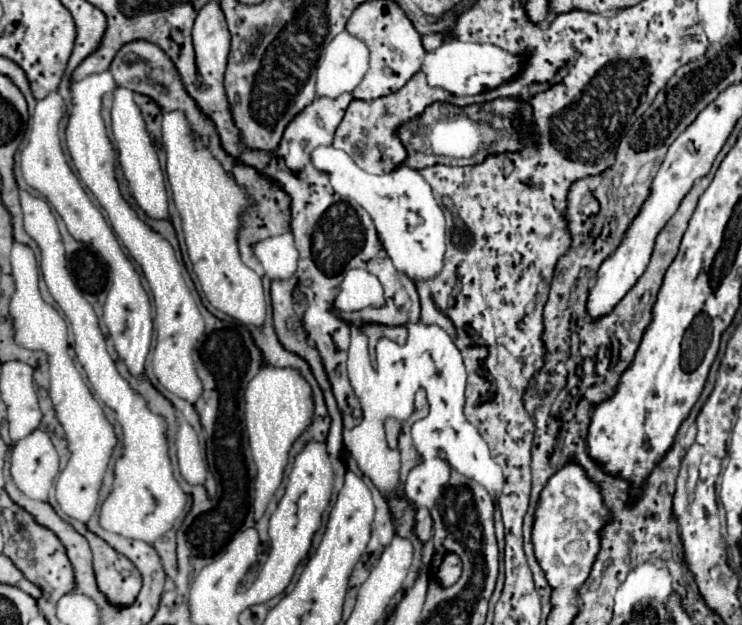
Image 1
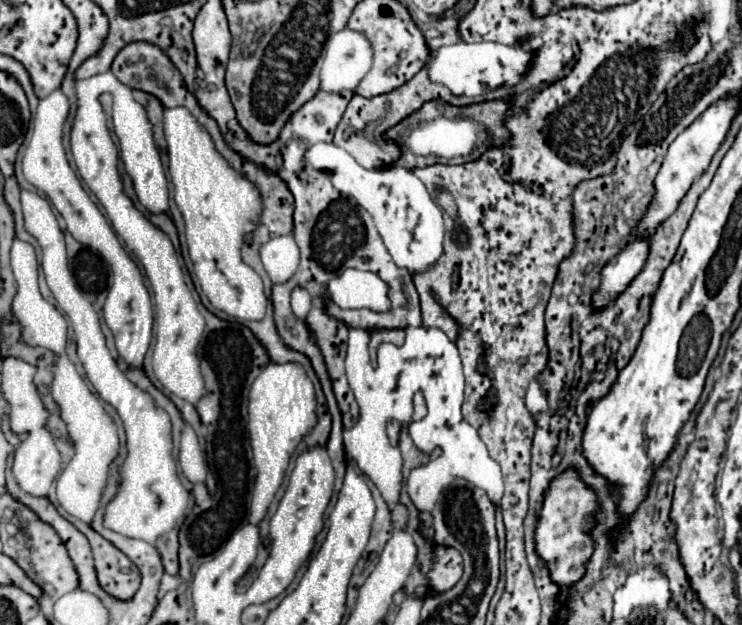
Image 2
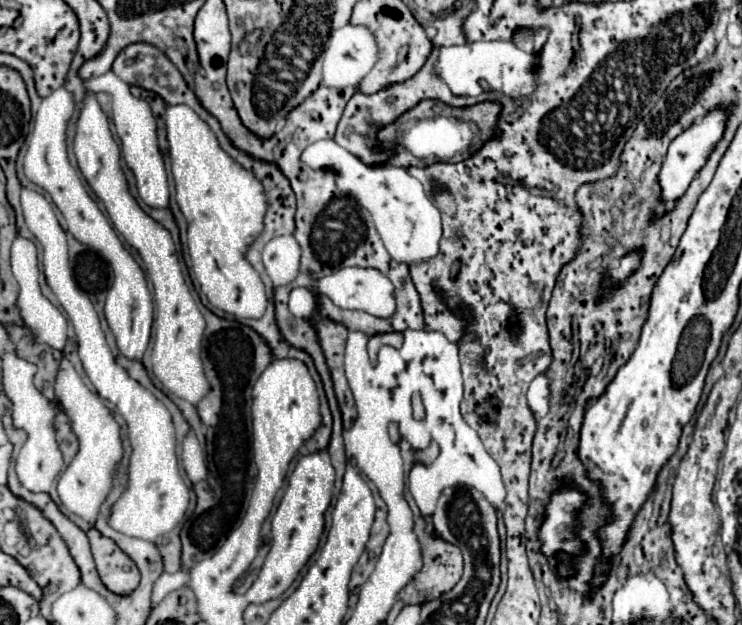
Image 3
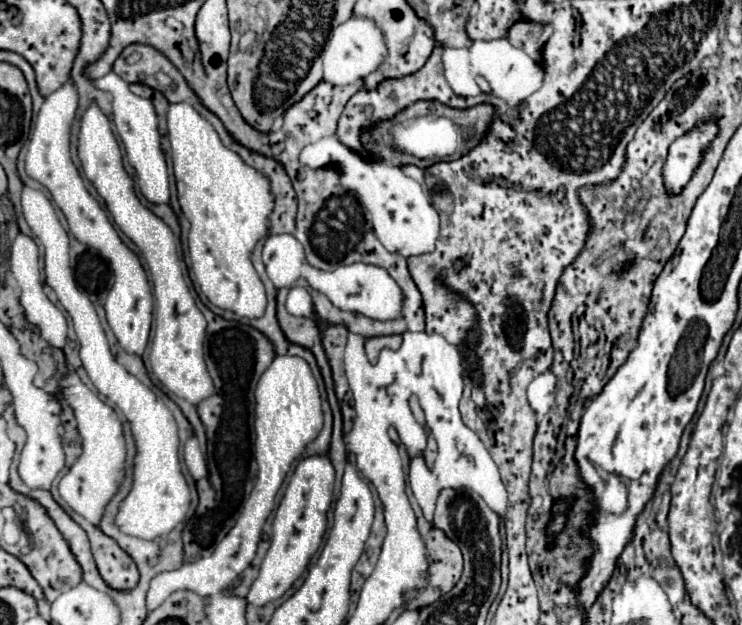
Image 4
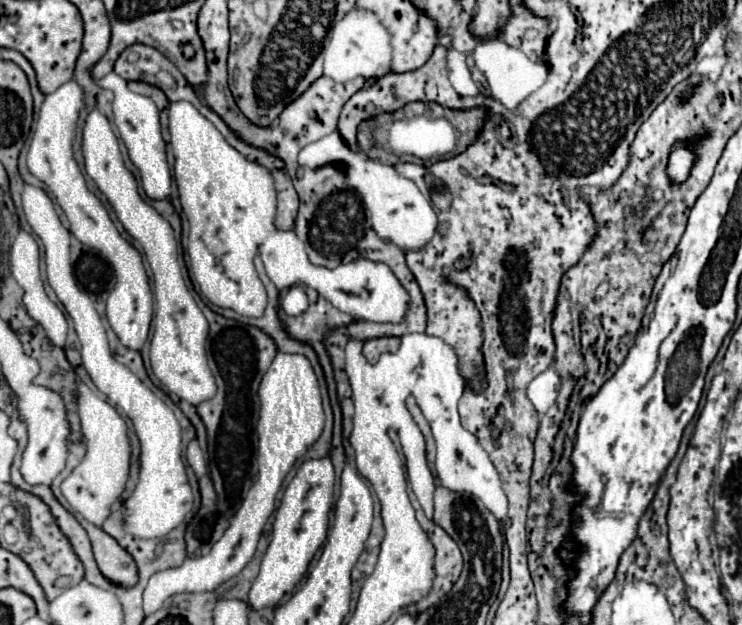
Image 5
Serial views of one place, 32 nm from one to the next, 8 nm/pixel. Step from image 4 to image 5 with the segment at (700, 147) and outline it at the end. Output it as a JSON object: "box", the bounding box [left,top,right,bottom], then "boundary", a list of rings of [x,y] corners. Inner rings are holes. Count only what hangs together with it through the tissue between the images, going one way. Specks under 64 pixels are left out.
{"box":[668,142,692,182],"boundary":[[[678,142],[670,156],[668,176],[672,182],[684,182],[688,178],[690,168],[692,168],[692,150],[688,148],[686,142]]]}

